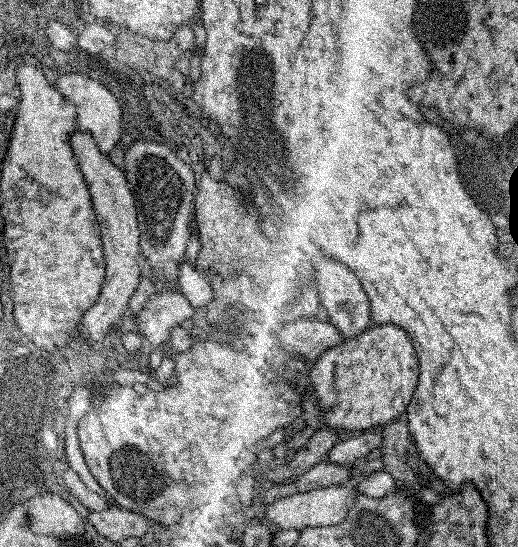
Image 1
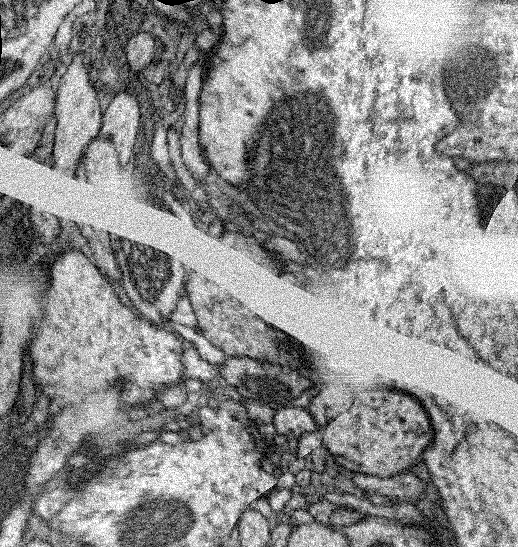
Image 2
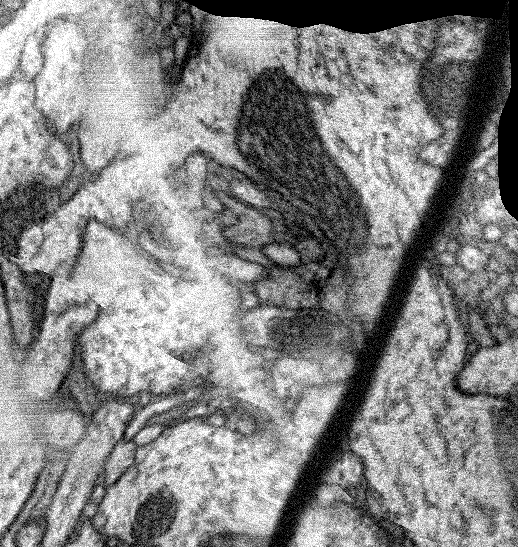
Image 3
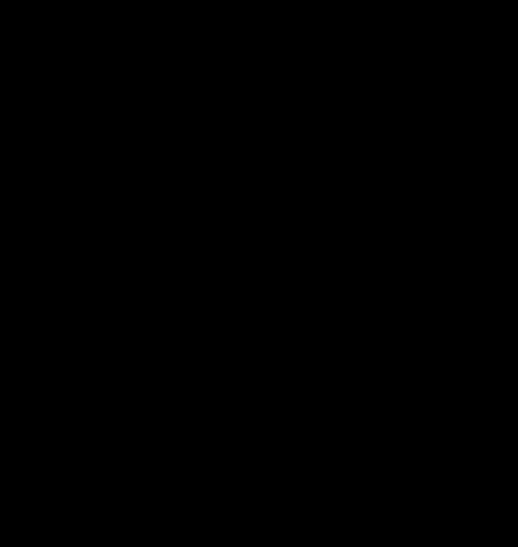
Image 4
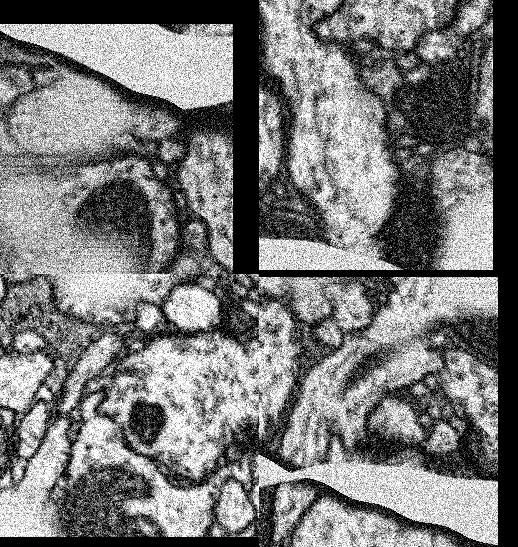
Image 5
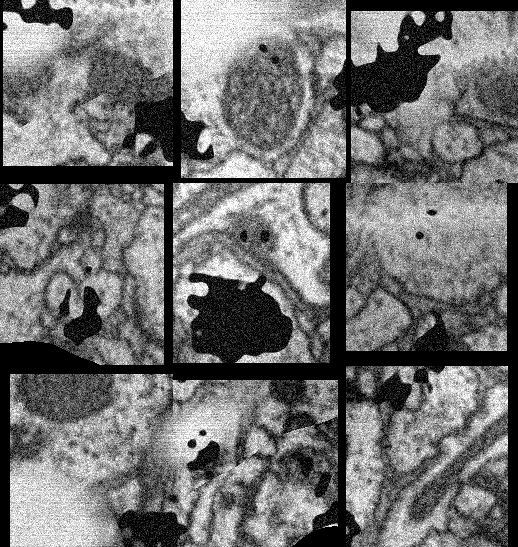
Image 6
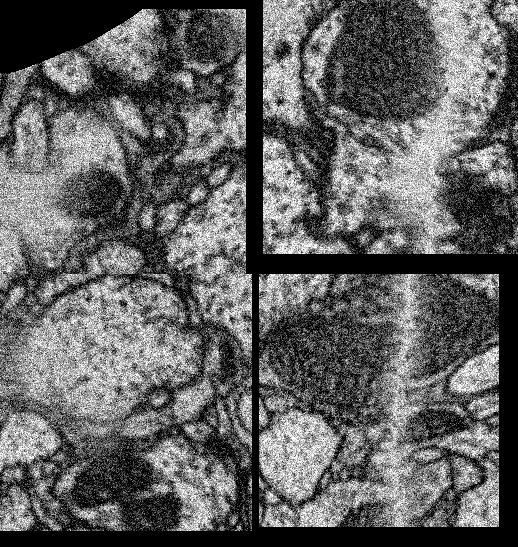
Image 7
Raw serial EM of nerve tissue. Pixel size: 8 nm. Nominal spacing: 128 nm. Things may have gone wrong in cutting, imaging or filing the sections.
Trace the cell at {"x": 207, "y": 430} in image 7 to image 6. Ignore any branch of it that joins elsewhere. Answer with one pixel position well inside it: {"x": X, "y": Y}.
{"x": 391, "y": 140}

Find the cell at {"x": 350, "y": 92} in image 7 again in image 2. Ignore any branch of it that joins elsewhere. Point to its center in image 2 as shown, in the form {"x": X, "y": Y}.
{"x": 507, "y": 80}

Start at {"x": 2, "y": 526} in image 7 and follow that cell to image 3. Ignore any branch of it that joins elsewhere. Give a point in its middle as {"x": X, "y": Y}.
{"x": 28, "y": 542}

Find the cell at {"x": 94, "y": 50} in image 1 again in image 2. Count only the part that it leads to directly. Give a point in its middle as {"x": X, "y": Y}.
{"x": 140, "y": 51}

